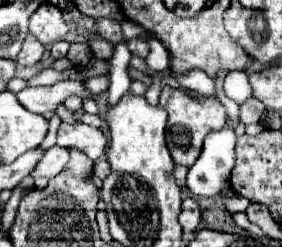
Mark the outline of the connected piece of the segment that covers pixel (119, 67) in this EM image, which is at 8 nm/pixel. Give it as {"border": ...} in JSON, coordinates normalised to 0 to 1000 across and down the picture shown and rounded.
{"border":[[[443,170],[411,186],[404,219],[383,243],[390,275],[390,356],[383,356],[383,429],[411,429],[418,405],[454,372],[461,356],[461,308],[454,308],[454,251],[461,251],[461,202]]]}

